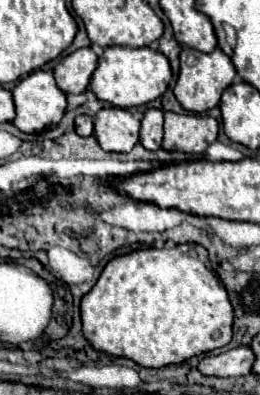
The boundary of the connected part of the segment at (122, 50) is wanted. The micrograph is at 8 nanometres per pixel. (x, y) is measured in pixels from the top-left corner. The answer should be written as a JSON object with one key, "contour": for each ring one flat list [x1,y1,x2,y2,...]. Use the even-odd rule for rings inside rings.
{"contour":[[116,45,104,49,104,55,98,61,98,69,92,75,90,87,100,101,106,101,114,107,130,109,158,99,168,89,170,81,172,81,172,69,164,53,150,47,130,49,130,47]]}

